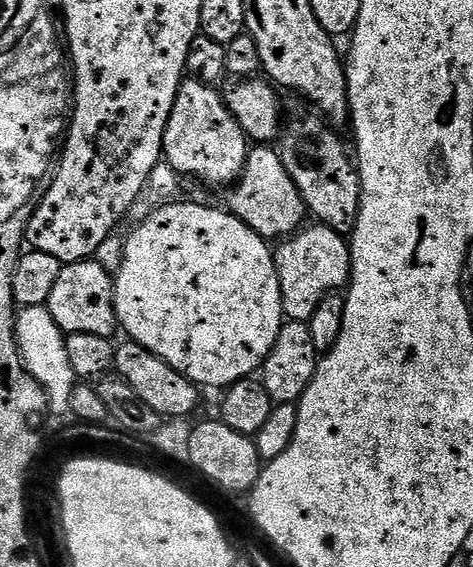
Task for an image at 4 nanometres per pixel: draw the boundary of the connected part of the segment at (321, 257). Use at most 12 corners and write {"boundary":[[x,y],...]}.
{"boundary":[[320,223],[276,246],[281,311],[308,323],[353,274],[351,245]]}

